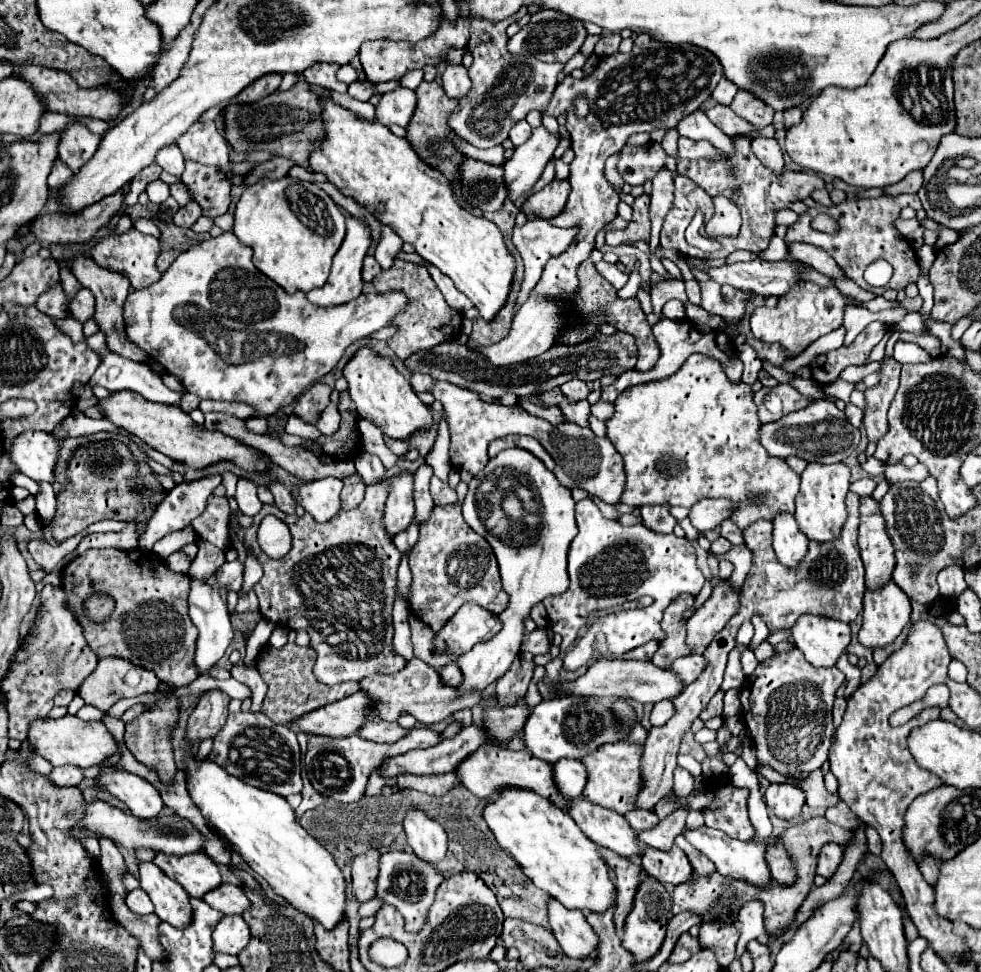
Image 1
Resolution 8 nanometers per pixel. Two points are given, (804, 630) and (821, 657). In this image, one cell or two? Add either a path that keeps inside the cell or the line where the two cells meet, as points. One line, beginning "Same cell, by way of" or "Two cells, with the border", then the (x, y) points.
Same cell, by way of (819, 641)

